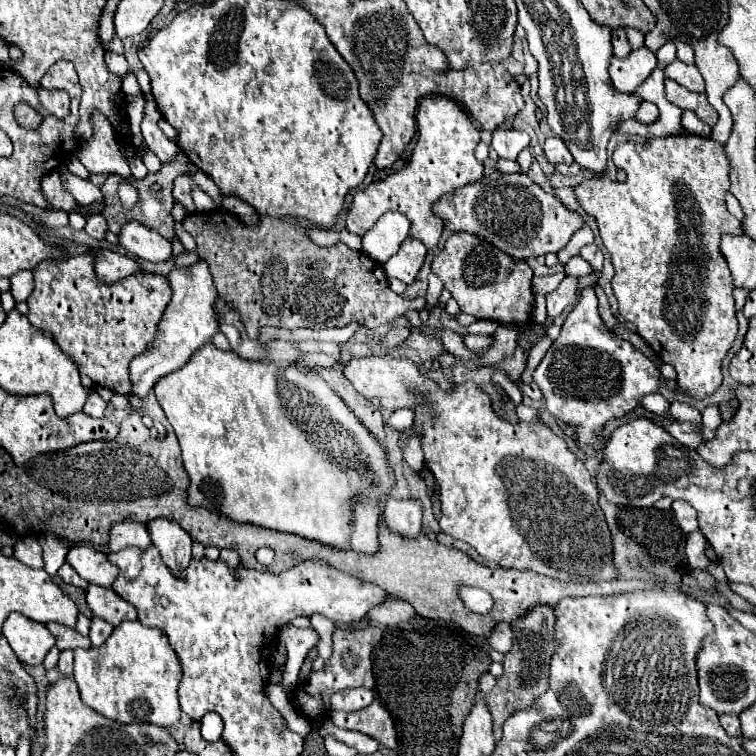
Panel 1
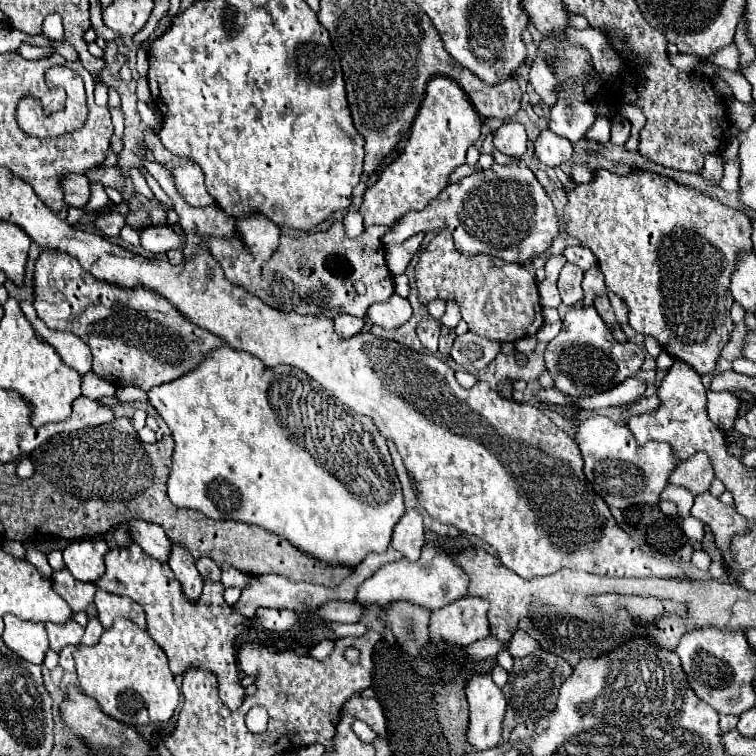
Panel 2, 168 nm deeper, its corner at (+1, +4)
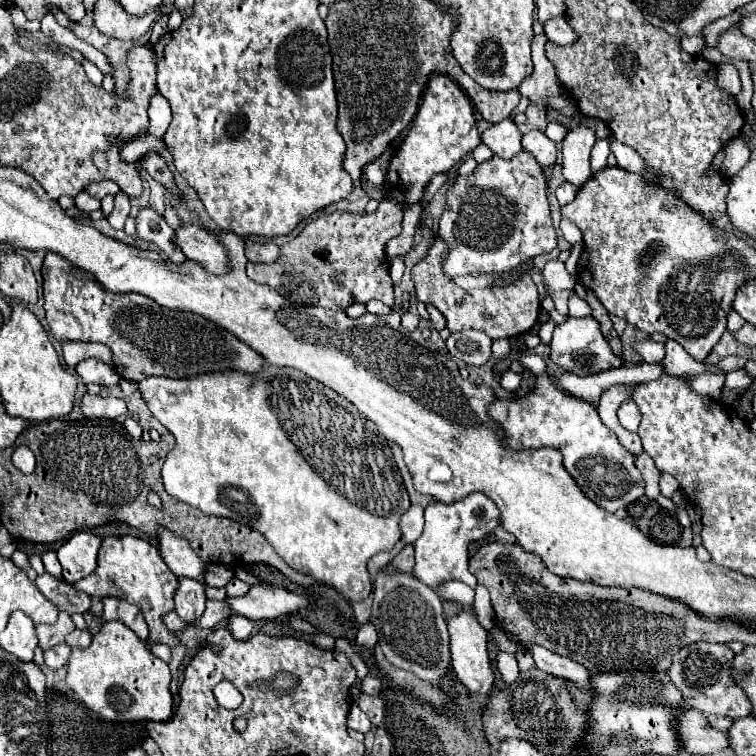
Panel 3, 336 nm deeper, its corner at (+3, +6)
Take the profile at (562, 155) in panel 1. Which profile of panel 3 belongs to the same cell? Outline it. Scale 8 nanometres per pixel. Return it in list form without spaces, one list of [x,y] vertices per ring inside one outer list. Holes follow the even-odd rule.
[[[532,130],[522,136],[522,146],[528,150],[540,166],[552,166],[558,156],[558,146],[544,132]]]

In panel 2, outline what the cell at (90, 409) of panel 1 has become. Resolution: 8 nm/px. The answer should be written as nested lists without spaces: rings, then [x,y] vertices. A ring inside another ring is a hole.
[[[92,370],[82,376],[82,394],[84,396],[88,396],[92,400],[100,400],[102,396],[114,396],[114,392],[116,392],[116,386],[112,382],[106,382]]]

